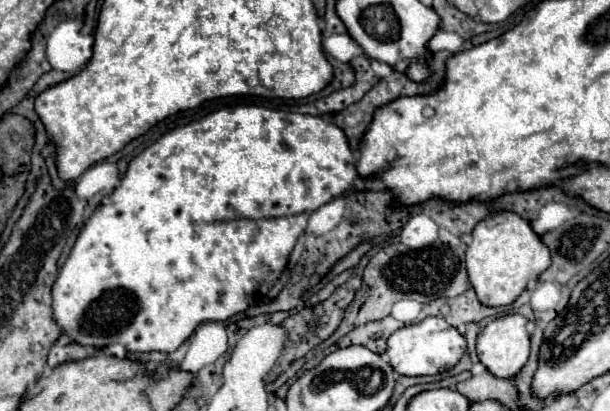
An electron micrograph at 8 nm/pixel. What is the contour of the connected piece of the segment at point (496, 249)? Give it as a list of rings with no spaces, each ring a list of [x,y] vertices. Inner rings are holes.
[[[500,211],[494,213],[490,217],[486,217],[484,221],[480,221],[474,227],[472,233],[472,243],[466,249],[466,269],[468,269],[468,277],[472,281],[472,287],[478,295],[478,301],[482,305],[510,305],[528,285],[528,281],[538,279],[546,269],[550,267],[550,251],[548,247],[540,241],[540,237],[534,233],[530,221],[522,219],[520,215],[512,213],[512,211]]]

